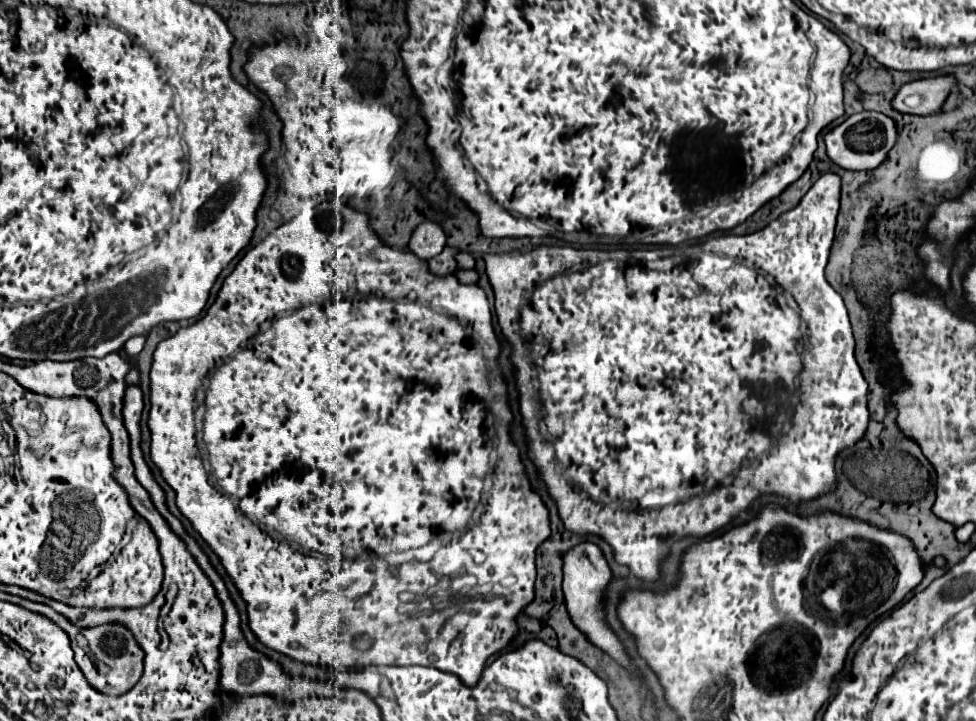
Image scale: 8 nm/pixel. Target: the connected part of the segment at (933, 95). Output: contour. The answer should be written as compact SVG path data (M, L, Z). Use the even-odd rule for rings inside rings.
M952 76L908 82L896 92L896 96L892 100L892 108L902 112L902 114L918 114L918 116L934 114L934 112L938 112L942 108L944 100L948 98L954 84L956 84L956 80ZM908 96L920 96L922 98L920 106L916 106L916 108L906 106Z

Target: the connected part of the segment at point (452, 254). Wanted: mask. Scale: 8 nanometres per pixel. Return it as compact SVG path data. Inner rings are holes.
M446 246L438 256L430 258L428 260L428 268L432 274L440 274L440 276L446 276L446 274L454 274L458 270L458 262L456 262L456 256L460 254L462 250L460 248L452 248L452 246Z

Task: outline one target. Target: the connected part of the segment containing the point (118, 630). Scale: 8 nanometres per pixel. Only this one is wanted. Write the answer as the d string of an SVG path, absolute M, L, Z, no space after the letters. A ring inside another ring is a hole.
M26 600L26 608L28 610L36 610L40 614L56 620L56 624L60 628L64 628L64 632L68 632L68 636L72 640L72 648L76 652L76 662L82 668L82 672L84 672L84 676L88 678L90 684L96 682L94 678L102 678L102 676L110 678L110 680L106 680L106 686L100 686L96 690L100 690L100 692L104 692L108 696L120 696L120 694L124 694L124 692L132 689L132 686L140 680L140 676L144 672L144 650L140 650L140 646L136 644L136 638L132 636L132 632L128 632L128 628L124 628L124 624L120 624L120 622L108 622L108 624L94 626L86 634L86 644L84 644L84 640L80 636L80 632L84 632L84 630L78 628L76 624L72 624L66 616L58 614L56 610L52 610L48 604ZM126 676L128 676L128 680L122 680Z

